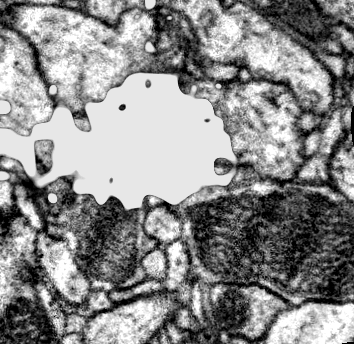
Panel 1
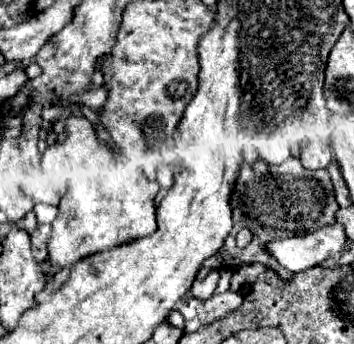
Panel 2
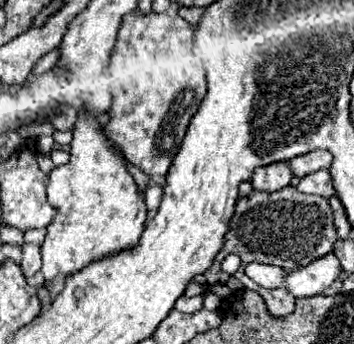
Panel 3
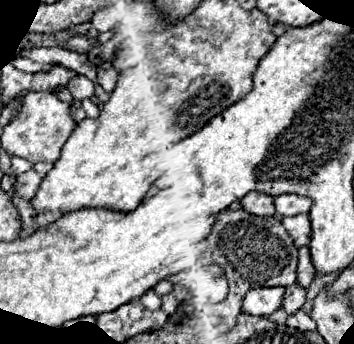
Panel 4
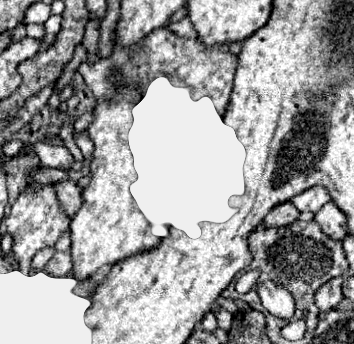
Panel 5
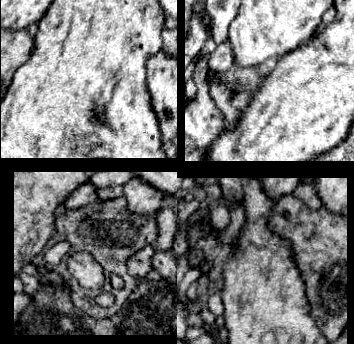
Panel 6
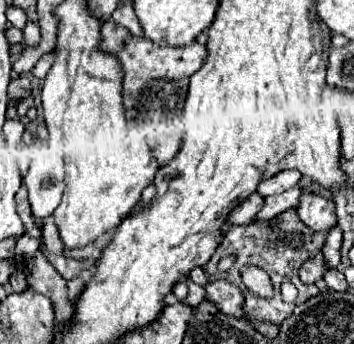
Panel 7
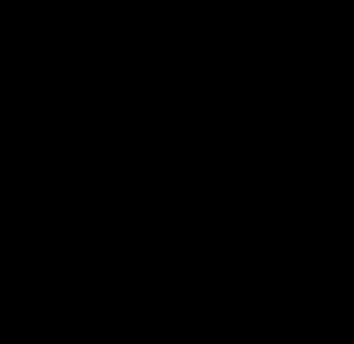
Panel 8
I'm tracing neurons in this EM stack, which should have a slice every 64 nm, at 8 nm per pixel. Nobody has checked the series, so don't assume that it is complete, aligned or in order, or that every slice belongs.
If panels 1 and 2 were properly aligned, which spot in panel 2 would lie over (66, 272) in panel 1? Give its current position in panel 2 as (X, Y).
(315, 242)

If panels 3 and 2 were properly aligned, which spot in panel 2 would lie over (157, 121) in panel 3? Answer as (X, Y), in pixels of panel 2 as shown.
(145, 107)

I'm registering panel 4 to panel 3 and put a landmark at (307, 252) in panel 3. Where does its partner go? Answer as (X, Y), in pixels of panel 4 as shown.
(265, 276)

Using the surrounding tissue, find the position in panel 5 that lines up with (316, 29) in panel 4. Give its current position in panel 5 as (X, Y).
(269, 26)

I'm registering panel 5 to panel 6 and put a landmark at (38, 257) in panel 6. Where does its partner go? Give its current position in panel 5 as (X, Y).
(228, 286)

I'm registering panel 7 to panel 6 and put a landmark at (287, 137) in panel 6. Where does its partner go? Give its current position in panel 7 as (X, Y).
(108, 323)

